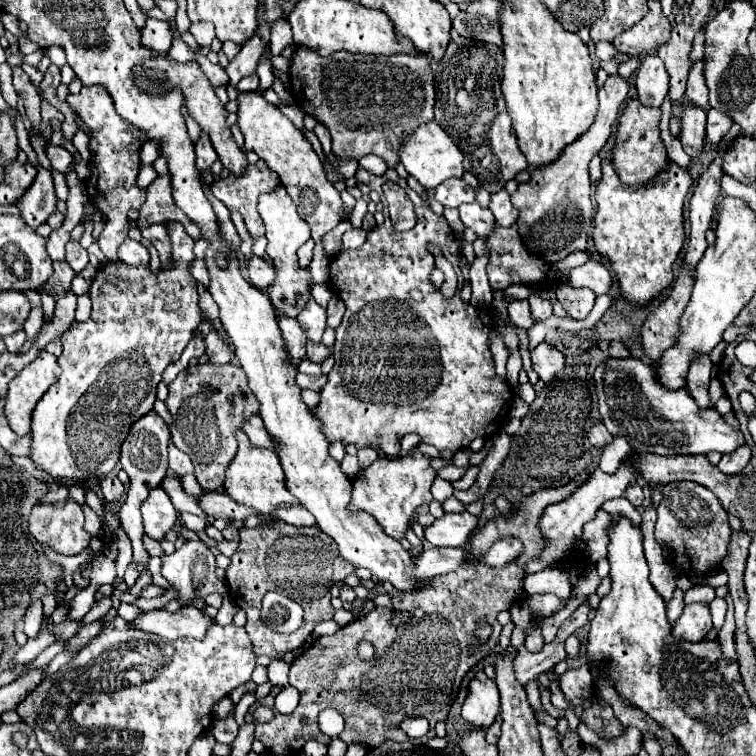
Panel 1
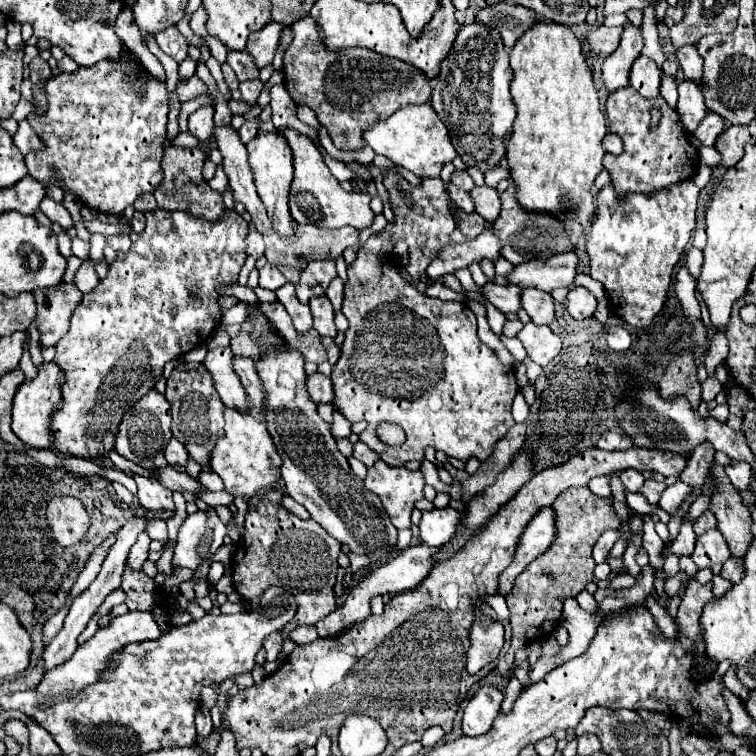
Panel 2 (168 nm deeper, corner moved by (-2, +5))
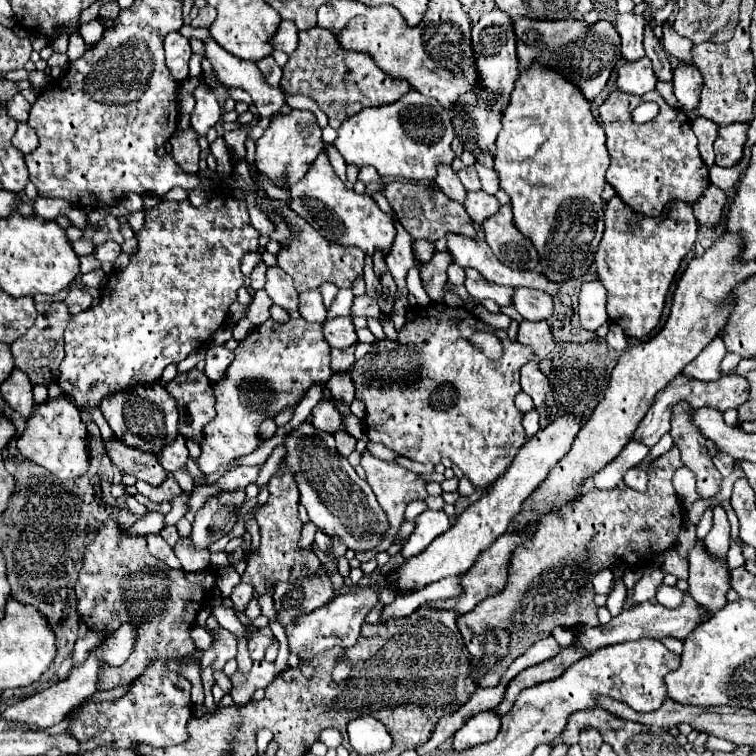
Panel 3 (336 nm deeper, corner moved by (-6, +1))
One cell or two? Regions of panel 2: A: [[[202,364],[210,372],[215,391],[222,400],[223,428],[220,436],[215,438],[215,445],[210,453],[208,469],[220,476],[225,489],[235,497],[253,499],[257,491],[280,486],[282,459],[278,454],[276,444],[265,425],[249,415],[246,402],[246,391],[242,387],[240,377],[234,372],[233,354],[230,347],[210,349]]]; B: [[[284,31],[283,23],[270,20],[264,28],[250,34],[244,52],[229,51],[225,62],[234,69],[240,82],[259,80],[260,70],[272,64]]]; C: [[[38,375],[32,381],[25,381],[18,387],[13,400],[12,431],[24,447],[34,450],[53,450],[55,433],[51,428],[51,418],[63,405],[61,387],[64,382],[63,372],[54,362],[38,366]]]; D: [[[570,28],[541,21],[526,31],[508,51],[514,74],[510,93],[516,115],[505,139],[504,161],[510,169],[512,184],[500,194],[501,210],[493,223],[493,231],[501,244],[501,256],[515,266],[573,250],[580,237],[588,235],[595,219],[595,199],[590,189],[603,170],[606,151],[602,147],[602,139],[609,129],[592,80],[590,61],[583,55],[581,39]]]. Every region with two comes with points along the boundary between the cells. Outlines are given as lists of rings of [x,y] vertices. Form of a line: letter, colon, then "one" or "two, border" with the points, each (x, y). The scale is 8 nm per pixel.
A: two, border (224, 406), (237, 407), (248, 414)
B: two, border (245, 49), (253, 59), (260, 69)
C: one
D: two, border (512, 183), (518, 205), (528, 213), (546, 213), (559, 221), (573, 247)

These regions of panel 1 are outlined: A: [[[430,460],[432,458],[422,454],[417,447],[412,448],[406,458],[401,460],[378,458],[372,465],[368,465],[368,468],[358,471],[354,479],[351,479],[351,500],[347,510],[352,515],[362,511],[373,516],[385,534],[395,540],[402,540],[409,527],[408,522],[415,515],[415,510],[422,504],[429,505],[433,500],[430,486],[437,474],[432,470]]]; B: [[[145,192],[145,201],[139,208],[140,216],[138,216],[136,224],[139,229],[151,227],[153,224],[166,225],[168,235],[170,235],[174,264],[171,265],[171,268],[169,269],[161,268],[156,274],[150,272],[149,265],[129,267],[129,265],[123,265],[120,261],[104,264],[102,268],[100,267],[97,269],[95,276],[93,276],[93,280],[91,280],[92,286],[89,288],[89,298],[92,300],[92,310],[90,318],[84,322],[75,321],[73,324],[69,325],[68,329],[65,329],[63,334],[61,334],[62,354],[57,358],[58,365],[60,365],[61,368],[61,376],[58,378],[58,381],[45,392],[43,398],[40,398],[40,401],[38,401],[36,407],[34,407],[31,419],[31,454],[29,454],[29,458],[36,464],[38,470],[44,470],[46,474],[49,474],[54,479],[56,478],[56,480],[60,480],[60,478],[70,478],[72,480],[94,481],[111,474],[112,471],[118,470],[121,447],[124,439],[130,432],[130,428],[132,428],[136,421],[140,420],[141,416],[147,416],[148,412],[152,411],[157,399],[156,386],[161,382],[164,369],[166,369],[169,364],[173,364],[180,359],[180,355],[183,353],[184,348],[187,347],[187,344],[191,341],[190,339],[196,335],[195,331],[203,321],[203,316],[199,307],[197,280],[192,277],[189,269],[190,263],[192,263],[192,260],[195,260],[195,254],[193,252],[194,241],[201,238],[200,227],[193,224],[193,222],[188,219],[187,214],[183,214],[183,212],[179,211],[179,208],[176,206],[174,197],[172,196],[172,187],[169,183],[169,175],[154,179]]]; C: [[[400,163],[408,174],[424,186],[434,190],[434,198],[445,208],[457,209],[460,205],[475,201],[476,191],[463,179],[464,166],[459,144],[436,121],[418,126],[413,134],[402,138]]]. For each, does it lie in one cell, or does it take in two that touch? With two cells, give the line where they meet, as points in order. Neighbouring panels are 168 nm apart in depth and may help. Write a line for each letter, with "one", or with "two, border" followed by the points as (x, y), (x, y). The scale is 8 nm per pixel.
A: one
B: two, border (166, 225), (169, 222), (178, 222), (194, 240)
C: two, border (462, 178), (448, 177), (432, 188)

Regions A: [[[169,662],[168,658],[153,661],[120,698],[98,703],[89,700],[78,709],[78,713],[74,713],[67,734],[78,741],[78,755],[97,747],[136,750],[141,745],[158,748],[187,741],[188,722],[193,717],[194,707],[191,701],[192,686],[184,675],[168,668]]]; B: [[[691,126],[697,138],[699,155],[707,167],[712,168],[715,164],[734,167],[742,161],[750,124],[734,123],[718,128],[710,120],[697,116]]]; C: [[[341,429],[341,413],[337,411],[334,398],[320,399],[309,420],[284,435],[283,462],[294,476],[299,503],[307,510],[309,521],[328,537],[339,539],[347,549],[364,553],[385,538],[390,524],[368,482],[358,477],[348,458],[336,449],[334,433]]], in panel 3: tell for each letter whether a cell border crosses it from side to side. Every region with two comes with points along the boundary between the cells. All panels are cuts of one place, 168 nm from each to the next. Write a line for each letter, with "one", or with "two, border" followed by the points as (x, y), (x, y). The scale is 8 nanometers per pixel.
A: one
B: two, border (719, 128), (712, 146), (715, 163)
C: two, border (308, 420), (319, 429), (333, 434)

